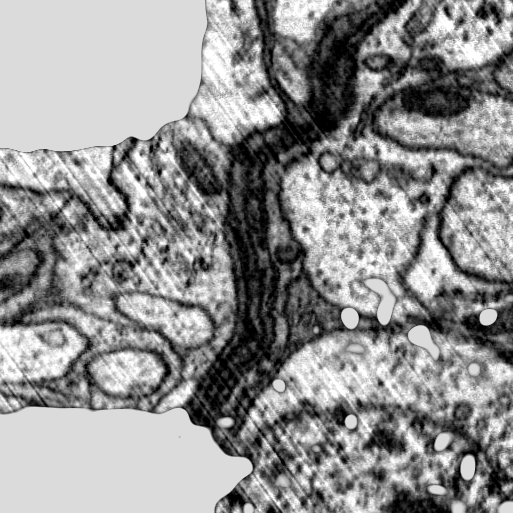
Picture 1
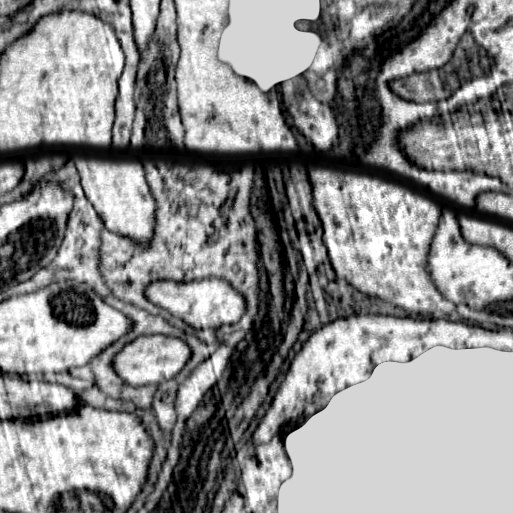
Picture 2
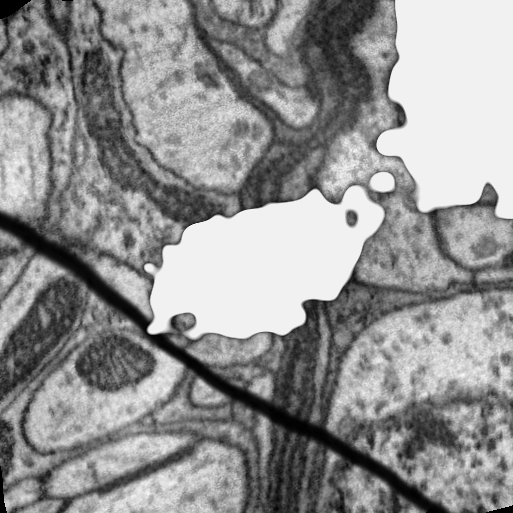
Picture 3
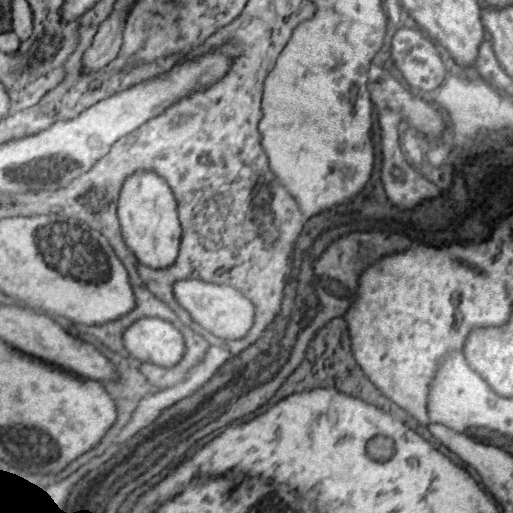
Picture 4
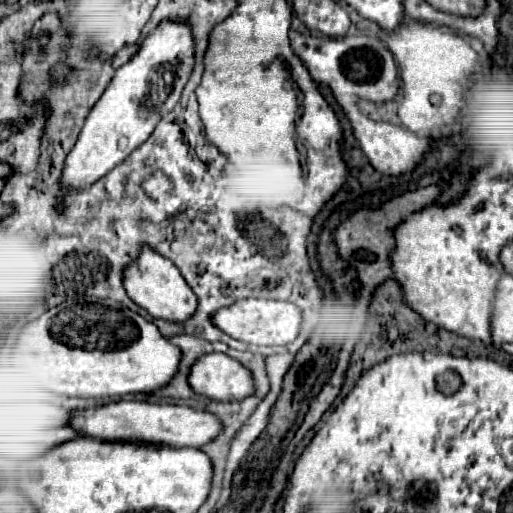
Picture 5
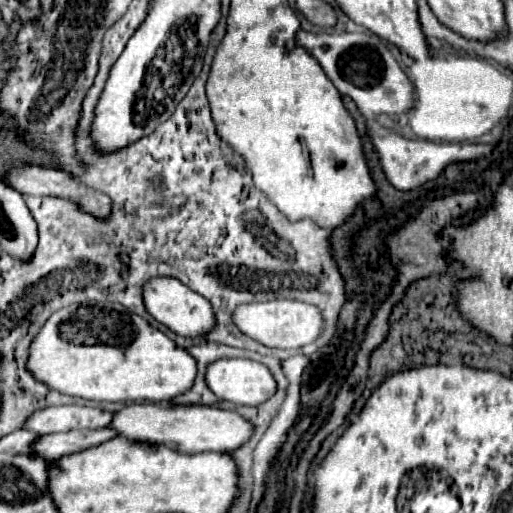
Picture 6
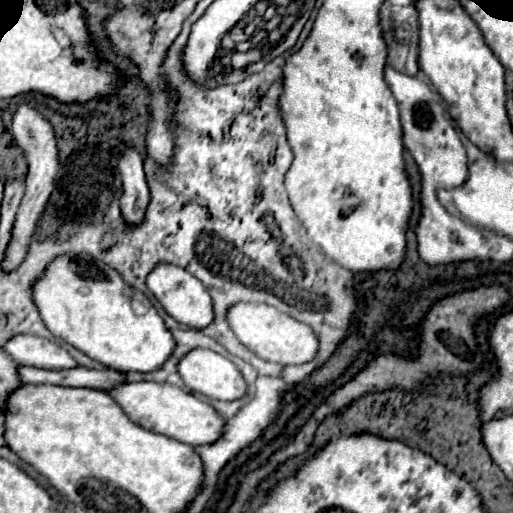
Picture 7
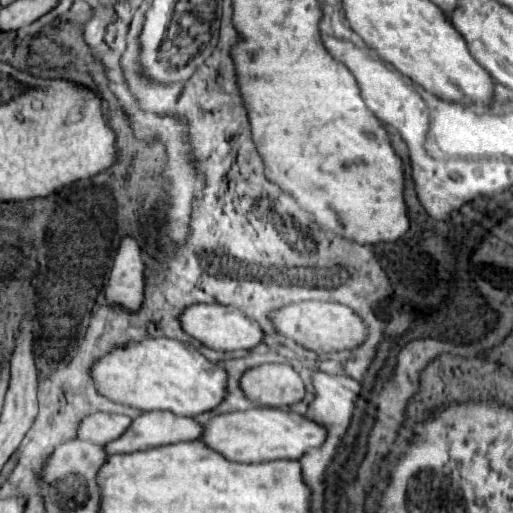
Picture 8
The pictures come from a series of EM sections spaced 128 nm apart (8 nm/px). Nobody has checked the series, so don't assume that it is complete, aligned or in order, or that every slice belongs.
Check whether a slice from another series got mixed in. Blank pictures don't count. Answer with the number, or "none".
none

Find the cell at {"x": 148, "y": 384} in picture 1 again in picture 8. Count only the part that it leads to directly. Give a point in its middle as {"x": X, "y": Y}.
{"x": 271, "y": 386}

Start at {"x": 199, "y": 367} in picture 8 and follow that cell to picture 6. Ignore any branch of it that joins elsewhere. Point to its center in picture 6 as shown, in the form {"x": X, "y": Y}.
{"x": 106, "y": 353}

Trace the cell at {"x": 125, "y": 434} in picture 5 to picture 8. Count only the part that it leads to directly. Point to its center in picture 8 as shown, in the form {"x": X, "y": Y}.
{"x": 262, "y": 434}

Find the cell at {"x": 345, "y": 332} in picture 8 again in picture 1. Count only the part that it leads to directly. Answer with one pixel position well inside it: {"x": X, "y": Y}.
{"x": 184, "y": 327}

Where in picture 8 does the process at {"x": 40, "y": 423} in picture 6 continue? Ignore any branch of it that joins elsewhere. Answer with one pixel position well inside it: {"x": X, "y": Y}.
{"x": 100, "y": 428}

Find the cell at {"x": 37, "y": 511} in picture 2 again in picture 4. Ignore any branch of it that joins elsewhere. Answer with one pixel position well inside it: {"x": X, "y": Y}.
{"x": 29, "y": 413}

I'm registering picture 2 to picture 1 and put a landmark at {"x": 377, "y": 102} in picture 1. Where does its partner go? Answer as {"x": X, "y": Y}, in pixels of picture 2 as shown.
{"x": 374, "y": 125}

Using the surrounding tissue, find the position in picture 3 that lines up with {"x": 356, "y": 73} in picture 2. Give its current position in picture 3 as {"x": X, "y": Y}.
{"x": 291, "y": 38}

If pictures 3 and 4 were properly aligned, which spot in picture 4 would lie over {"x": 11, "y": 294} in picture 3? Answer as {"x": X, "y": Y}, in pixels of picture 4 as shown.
{"x": 26, "y": 129}

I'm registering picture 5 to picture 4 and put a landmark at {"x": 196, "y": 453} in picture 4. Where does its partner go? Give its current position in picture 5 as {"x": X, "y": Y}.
{"x": 281, "y": 461}

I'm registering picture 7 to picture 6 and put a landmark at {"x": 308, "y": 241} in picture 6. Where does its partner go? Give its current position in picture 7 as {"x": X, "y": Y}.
{"x": 310, "y": 260}

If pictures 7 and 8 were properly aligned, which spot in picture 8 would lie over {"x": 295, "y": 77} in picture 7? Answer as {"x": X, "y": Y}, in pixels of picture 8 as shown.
{"x": 230, "y": 75}

